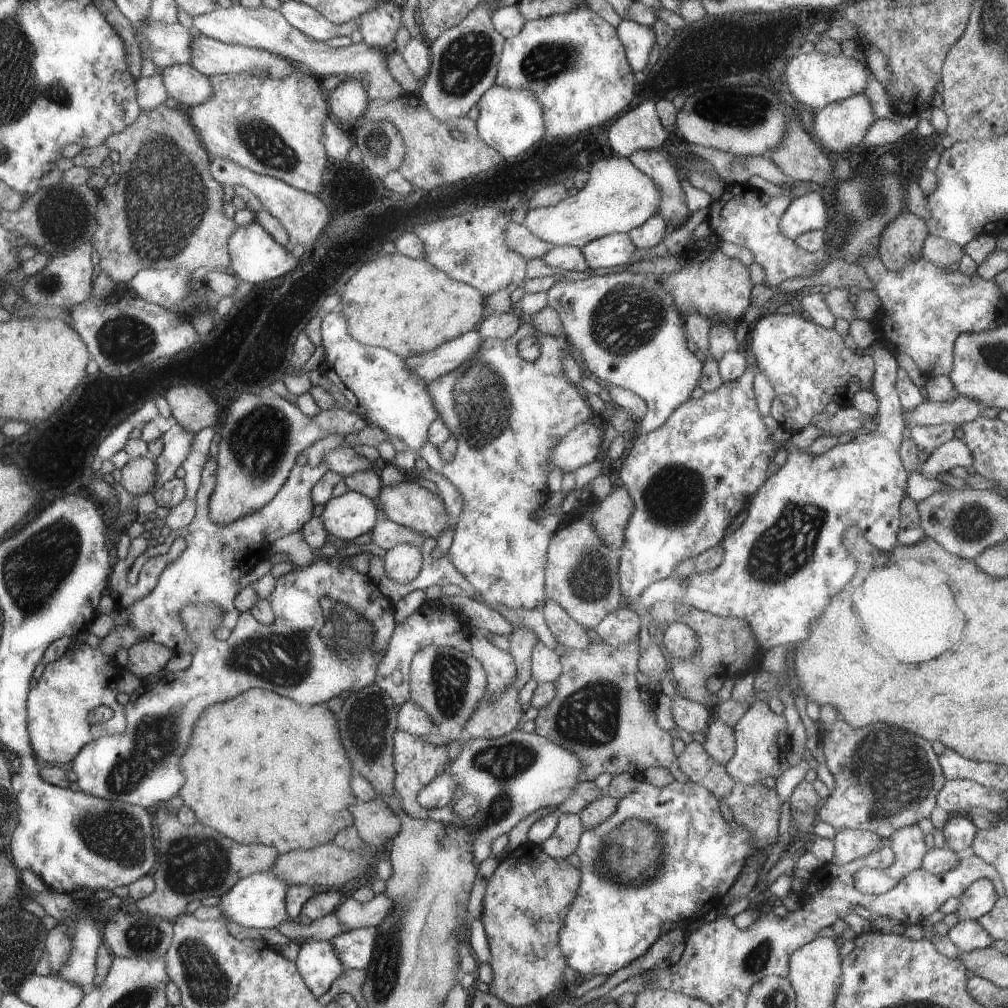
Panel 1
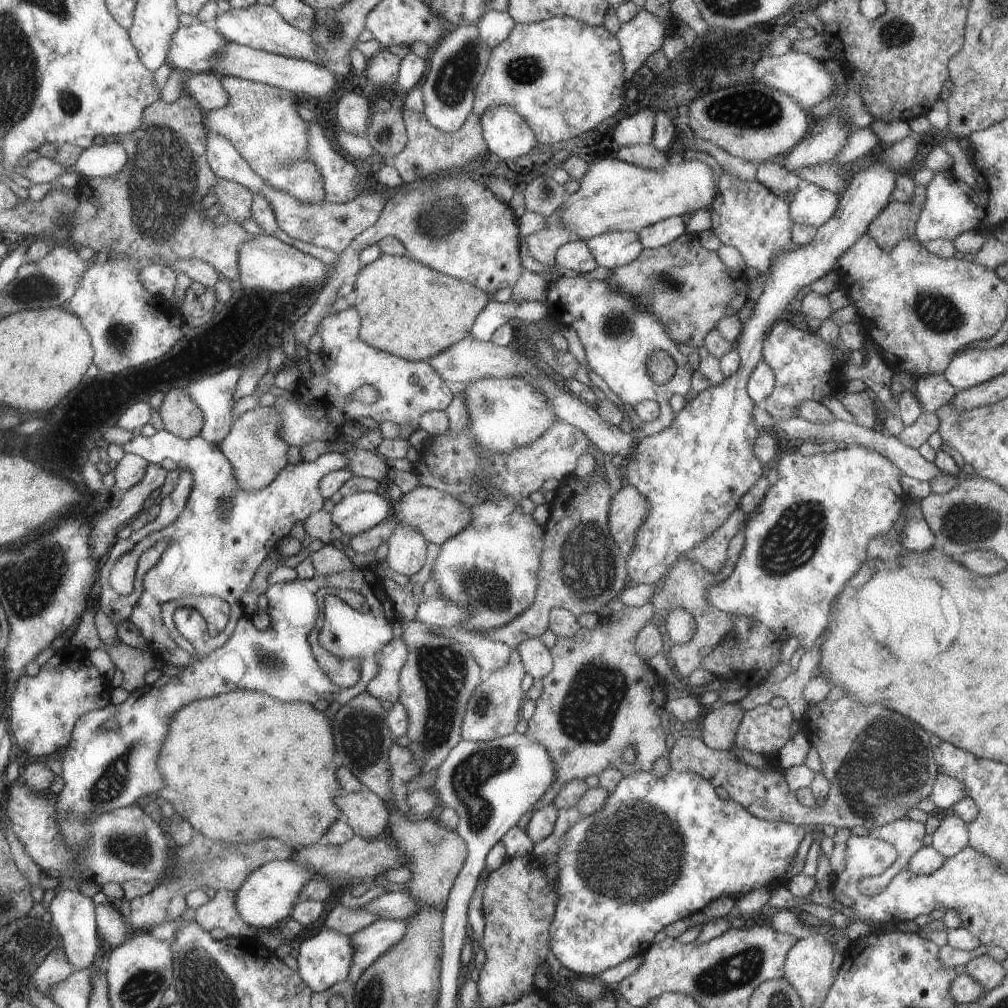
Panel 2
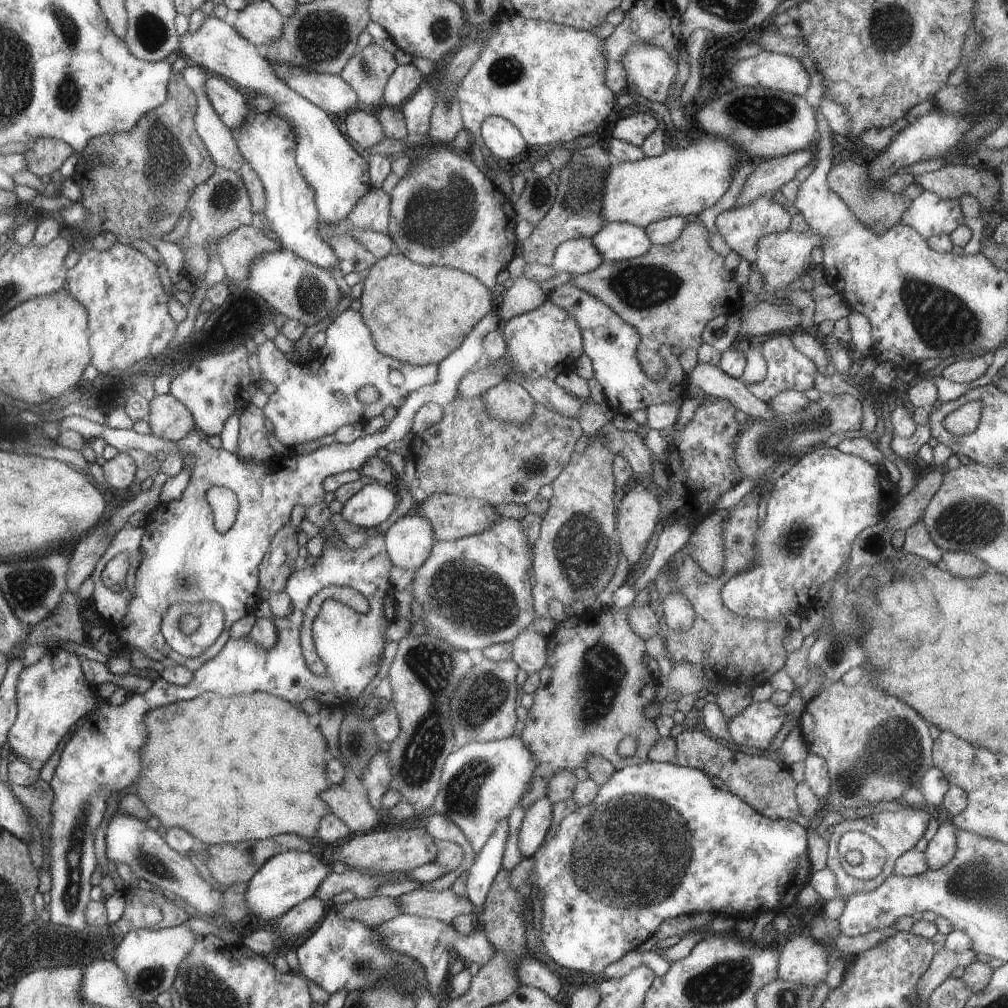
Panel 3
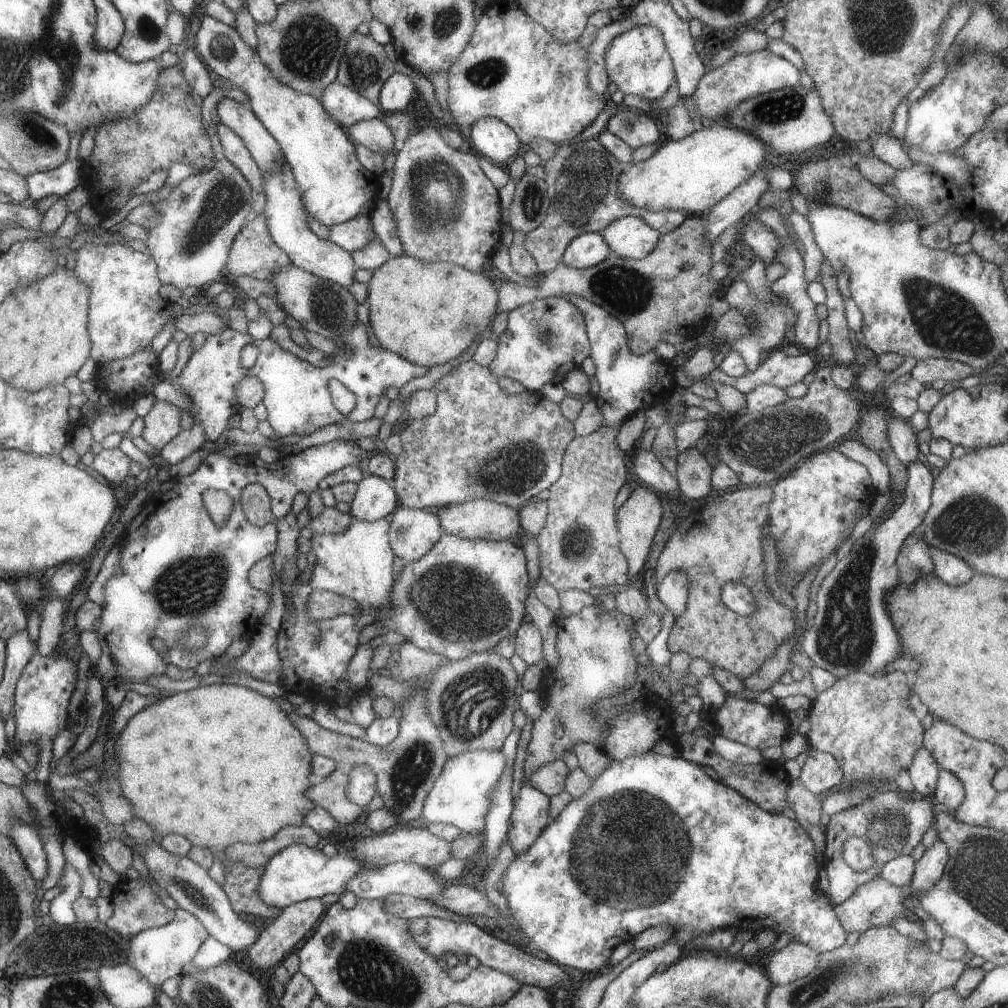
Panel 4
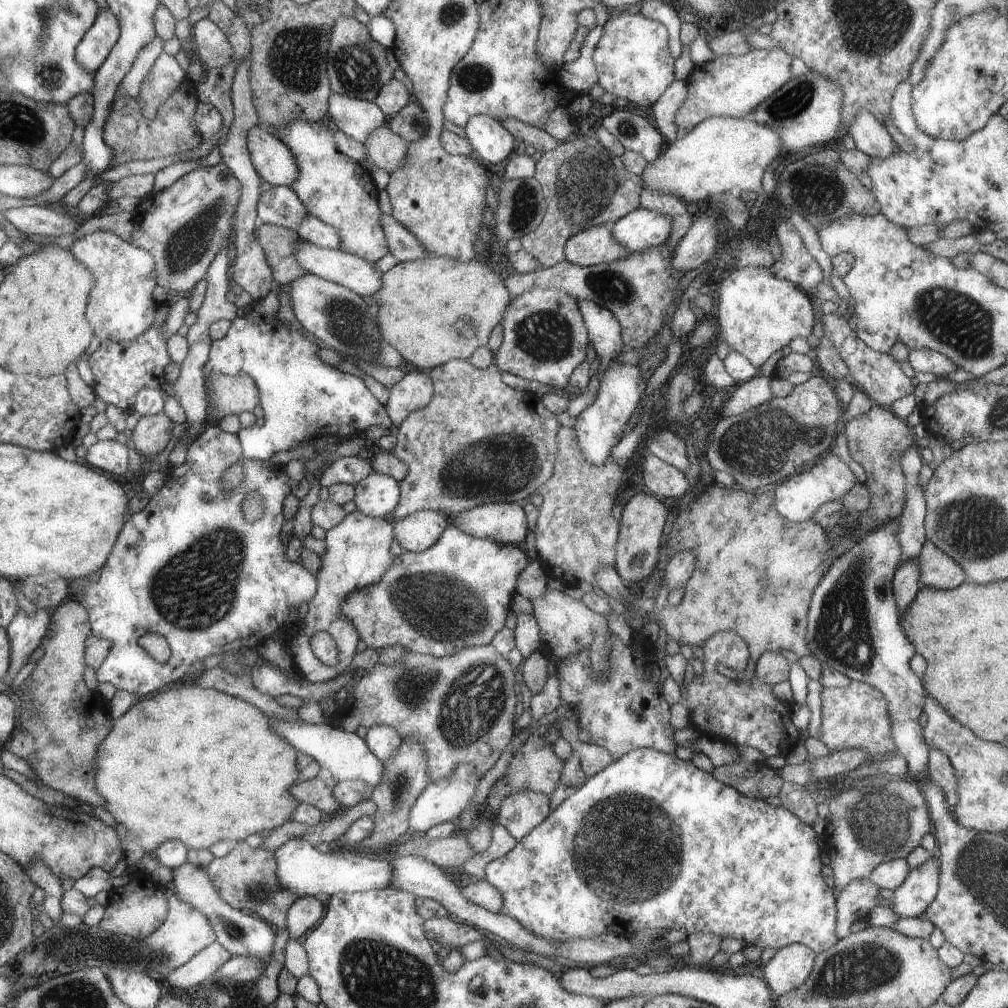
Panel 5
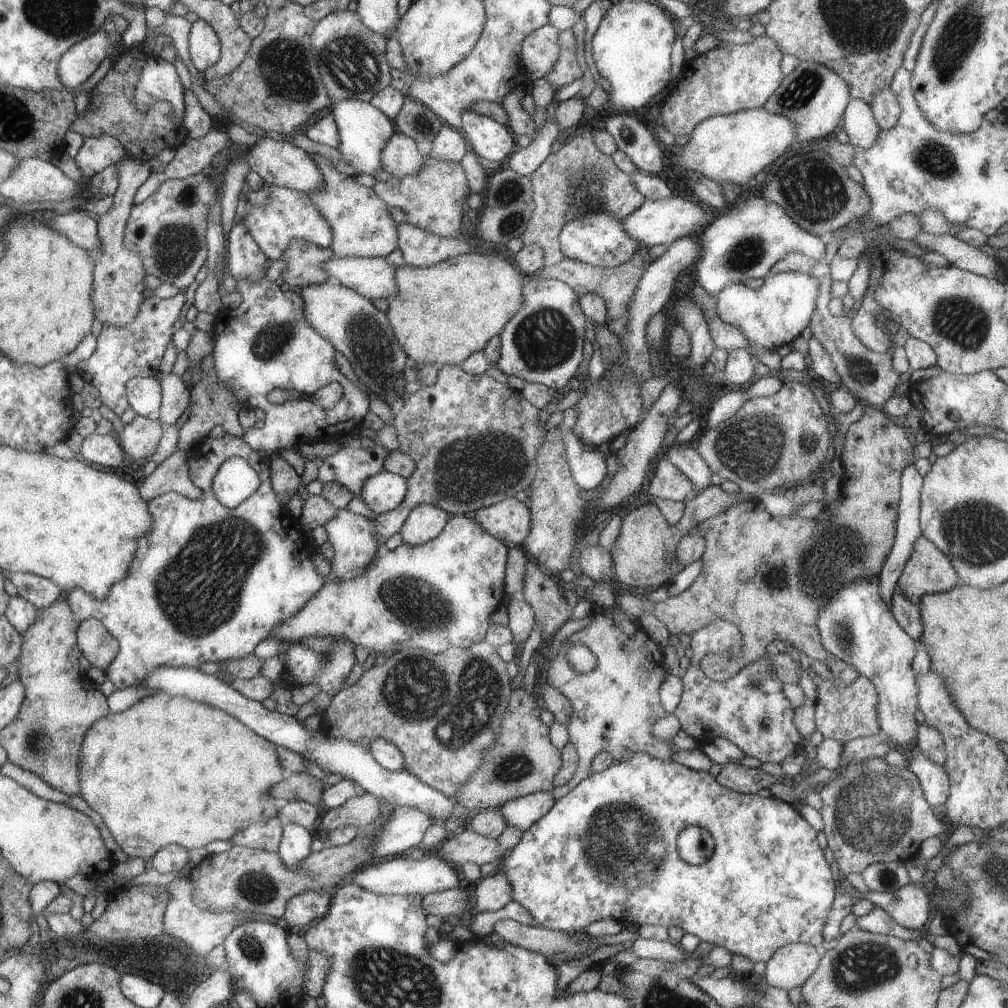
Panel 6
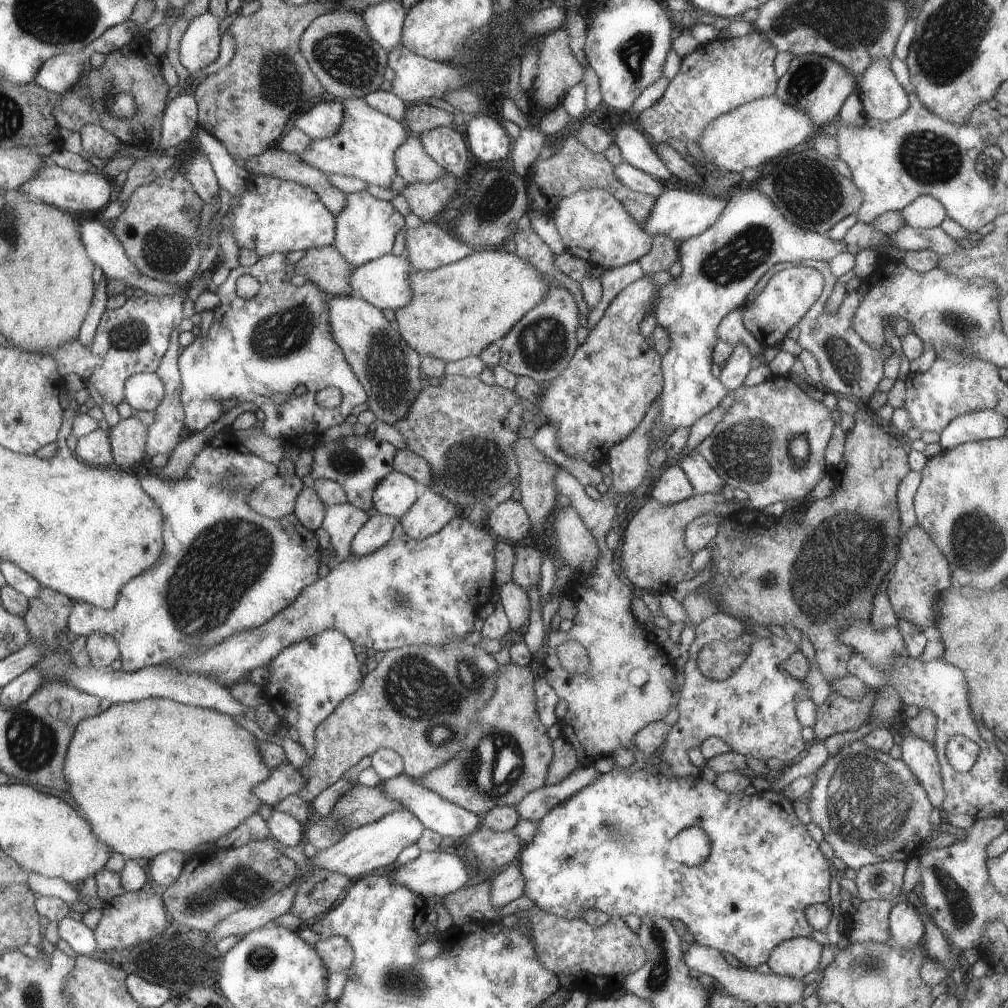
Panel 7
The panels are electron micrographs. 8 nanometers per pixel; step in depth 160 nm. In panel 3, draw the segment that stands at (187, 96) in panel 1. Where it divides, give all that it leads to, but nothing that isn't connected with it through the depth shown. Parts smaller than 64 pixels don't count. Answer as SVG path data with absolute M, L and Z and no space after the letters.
M211 74L204 85L205 93L220 120L230 129L243 127L246 122L244 93L232 82Z

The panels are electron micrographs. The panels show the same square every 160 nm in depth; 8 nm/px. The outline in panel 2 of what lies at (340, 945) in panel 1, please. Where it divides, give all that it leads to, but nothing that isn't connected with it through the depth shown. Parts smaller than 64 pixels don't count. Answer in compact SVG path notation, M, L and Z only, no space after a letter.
M378 919L351 936L353 956L349 978L356 982L374 959L395 945L406 932L407 924L398 919Z

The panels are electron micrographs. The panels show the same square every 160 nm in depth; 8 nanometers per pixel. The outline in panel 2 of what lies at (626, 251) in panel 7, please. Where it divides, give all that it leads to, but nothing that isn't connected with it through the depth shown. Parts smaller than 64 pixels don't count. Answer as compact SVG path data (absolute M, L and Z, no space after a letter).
M570 241L563 244L555 254L555 265L581 273L592 272L598 266L586 241Z

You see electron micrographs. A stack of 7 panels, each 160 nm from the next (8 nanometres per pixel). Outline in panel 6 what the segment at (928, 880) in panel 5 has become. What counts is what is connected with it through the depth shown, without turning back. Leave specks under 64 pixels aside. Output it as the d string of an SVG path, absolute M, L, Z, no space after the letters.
M906 883L894 892L865 892L864 898L873 902L876 907L883 908L898 924L909 929L922 929L930 918L930 894L924 883Z

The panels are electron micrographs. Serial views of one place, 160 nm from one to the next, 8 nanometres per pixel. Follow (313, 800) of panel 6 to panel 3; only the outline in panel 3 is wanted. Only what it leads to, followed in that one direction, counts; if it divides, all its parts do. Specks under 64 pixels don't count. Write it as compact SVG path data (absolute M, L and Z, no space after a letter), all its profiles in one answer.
M346 762L344 764L347 768L345 779L340 785L330 785L324 794L322 794L322 797L329 804L331 812L338 818L341 818L348 825L352 833L374 830L378 826L378 822L380 822L383 814L370 803L368 788L364 784L364 781Z

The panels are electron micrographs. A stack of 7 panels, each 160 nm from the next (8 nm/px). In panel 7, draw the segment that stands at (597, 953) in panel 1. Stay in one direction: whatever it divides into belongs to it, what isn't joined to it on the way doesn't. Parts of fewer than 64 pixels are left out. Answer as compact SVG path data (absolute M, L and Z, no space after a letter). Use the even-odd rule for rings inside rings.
M616 765L610 772L599 773L599 775L580 792L557 804L542 820L538 822L538 828L530 844L525 844L520 851L517 863L520 867L525 885L524 895L536 903L540 910L548 914L571 921L582 919L586 912L598 910L609 914L612 918L625 919L628 914L636 914L638 917L644 915L655 915L668 920L677 918L686 925L687 932L691 932L695 942L719 950L722 954L730 952L734 954L748 969L756 969L764 964L780 943L796 937L810 937L814 929L808 922L806 911L808 906L816 903L826 903L830 900L830 880L834 875L828 859L818 847L819 844L810 837L806 825L796 817L792 806L793 801L778 790L758 791L754 795L745 793L729 793L720 790L714 783L698 777L671 777L662 773L653 774L647 769L630 770L630 767L619 767ZM690 827L703 828L710 836L712 854L708 856L708 862L702 866L688 868L678 862L670 862L668 846L675 836L682 830Z

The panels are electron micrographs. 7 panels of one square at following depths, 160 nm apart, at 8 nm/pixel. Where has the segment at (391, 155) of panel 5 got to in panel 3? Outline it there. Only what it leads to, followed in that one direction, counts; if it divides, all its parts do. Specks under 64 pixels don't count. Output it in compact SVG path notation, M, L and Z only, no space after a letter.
M366 108L345 114L344 134L364 150L385 138L383 126Z

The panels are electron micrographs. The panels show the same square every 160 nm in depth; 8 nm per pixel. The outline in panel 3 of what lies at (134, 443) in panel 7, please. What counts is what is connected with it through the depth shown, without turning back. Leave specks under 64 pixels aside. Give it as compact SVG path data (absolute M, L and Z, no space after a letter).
M170 393L156 395L149 402L149 415L152 434L166 440L168 445L178 443L198 428L191 409Z

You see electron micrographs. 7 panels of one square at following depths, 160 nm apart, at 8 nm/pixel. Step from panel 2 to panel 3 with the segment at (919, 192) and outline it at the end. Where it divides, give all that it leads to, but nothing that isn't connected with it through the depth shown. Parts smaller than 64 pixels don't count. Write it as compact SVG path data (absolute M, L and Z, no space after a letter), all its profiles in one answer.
M851 160L832 165L828 173L828 186L848 205L855 217L870 230L883 235L893 226L901 223L902 217L911 206L912 200L903 194L893 194L869 180L865 166L860 166Z

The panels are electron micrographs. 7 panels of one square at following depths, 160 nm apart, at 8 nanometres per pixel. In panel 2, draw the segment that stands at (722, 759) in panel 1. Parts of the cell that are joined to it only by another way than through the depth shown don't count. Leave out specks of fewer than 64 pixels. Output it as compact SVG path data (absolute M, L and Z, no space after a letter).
M724 703L722 708L706 714L702 722L702 740L707 747L717 751L731 751L738 725L745 713L738 703Z

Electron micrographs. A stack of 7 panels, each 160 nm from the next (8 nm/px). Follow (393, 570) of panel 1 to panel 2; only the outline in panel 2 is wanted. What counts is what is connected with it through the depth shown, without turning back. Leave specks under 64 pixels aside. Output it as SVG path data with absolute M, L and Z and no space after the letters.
M397 522L395 532L387 540L387 566L410 578L423 567L428 543L421 533Z

